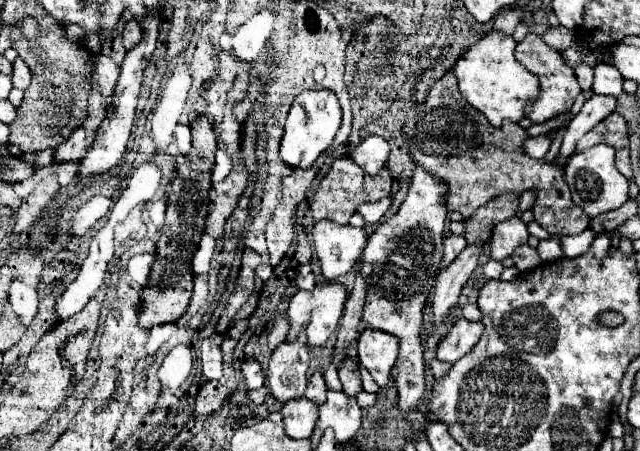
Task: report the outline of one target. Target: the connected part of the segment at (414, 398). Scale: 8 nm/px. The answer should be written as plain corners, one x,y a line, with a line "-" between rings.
415,164
413,180
399,212
383,222
367,240
359,276
367,280
367,298
361,322
365,328
383,330
401,338
399,358
395,364
395,382
399,388
399,412
409,416
417,410
425,392
425,364
419,340
421,310
433,286
443,258
443,228
447,220
447,186

